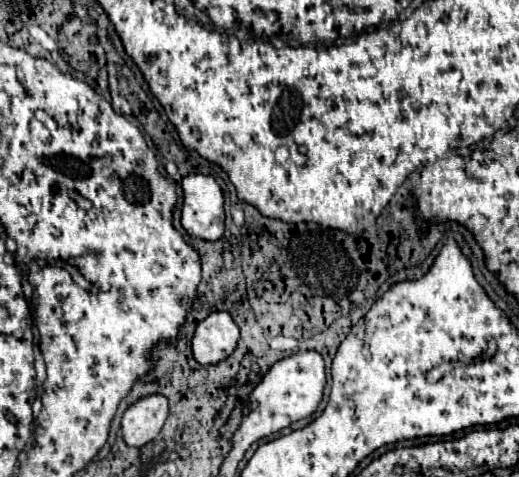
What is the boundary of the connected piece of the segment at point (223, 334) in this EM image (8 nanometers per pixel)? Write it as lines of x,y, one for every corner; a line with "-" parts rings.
212,312
202,320
192,338
192,352
198,364
210,366
226,360
236,344
240,332
228,312

